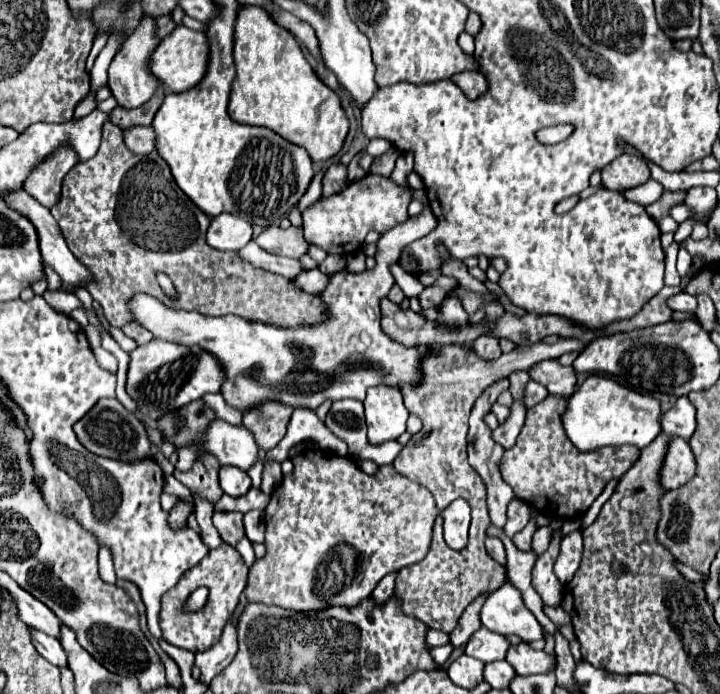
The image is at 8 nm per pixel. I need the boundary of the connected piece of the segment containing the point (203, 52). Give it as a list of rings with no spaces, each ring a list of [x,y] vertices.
[[[177,25],[165,39],[161,39],[157,49],[153,51],[151,71],[169,91],[181,93],[195,87],[203,79],[207,69],[207,53],[209,53],[207,39],[201,31],[193,31],[193,29],[187,29],[185,25]]]

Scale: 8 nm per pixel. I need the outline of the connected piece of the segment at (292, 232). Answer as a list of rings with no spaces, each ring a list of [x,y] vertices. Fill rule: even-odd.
[[[269,225],[261,231],[259,237],[255,237],[255,243],[265,251],[277,253],[283,257],[299,259],[301,255],[307,253],[307,241],[303,237],[303,229],[295,225],[291,225],[289,229]]]

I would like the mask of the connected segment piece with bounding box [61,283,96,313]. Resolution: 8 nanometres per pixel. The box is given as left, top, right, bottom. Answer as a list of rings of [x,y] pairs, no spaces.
[[[62,283],[61,287],[71,293],[74,293],[88,310],[94,313],[96,312],[91,305],[93,302],[93,298],[86,289],[77,289],[75,287],[71,287],[71,285],[65,285],[64,283]]]

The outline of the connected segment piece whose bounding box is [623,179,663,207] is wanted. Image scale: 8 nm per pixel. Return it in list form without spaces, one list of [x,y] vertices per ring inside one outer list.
[[[649,179],[649,183],[643,183],[641,187],[633,187],[629,191],[623,191],[623,197],[645,207],[645,205],[651,205],[657,199],[661,199],[661,193],[663,193],[661,183],[655,179]]]

